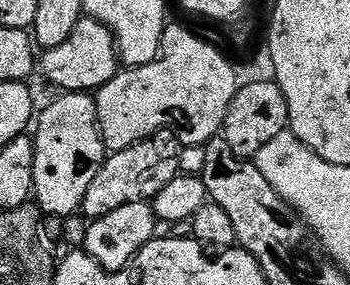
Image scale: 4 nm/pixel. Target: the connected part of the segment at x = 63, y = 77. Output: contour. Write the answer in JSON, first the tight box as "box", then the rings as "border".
{"box":[40,18,120,93],"border":[[[84,18],[72,30],[65,42],[60,46],[45,49],[40,56],[40,72],[43,72],[63,93],[84,92],[93,93],[103,88],[110,79],[120,71],[120,53],[114,36],[108,26],[99,20]]]}

